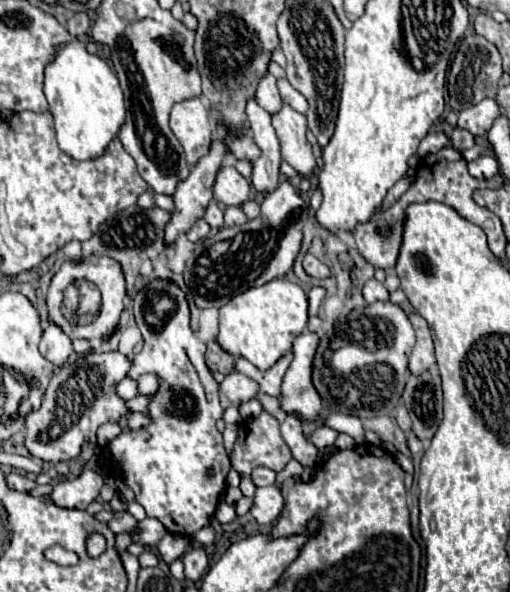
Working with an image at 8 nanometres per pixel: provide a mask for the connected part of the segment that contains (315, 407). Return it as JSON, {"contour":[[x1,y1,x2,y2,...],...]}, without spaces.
{"contour":[[304,331,294,341,294,359,280,387,280,409,286,415,298,415,302,421,318,421,322,397,312,383,312,359,318,347,316,333]]}

